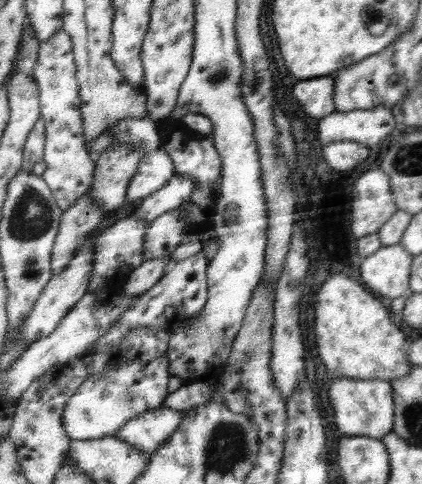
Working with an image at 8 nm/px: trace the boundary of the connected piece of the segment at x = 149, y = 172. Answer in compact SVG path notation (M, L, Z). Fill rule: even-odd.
M159 148L149 152L140 162L140 168L130 182L127 200L130 202L143 200L156 193L176 176L176 172L173 159L166 150Z

